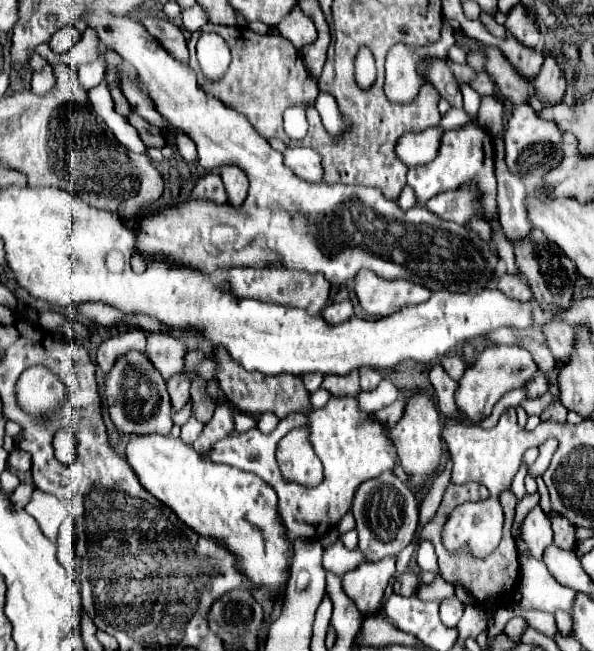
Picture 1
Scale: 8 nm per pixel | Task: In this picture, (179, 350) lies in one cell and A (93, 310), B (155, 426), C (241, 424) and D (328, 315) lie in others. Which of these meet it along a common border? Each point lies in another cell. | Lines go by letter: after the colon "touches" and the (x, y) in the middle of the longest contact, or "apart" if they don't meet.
A: apart
B: touches (154, 366)
C: apart
D: apart

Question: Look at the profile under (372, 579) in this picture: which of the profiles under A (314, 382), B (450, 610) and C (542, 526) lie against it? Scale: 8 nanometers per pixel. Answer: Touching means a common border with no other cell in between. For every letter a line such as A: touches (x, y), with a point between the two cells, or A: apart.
A: apart
B: apart
C: apart

